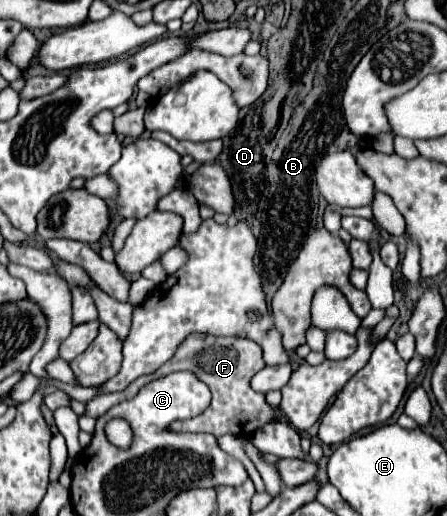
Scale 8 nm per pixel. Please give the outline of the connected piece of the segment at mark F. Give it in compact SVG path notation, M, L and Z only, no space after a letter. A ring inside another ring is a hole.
M191 334L179 346L179 352L167 364L163 364L163 368L159 368L157 372L153 372L149 376L141 376L139 380L129 384L127 390L123 390L123 392L101 394L101 396L95 396L93 400L89 400L85 416L99 418L103 412L107 412L107 408L111 408L111 406L115 406L123 400L133 398L151 378L161 378L165 374L179 372L179 370L191 370L211 388L211 394L213 394L211 408L205 414L195 416L193 420L183 420L183 422L171 424L169 430L173 430L173 432L209 432L213 436L235 434L235 436L245 436L247 438L251 434L239 434L239 432L255 432L255 428L261 428L263 424L277 420L277 416L281 414L279 408L273 408L265 402L263 394L251 390L251 386L249 386L253 374L257 374L261 368L265 368L265 360L261 356L259 344L255 344L253 340L247 340L247 338L215 338L215 336Z

